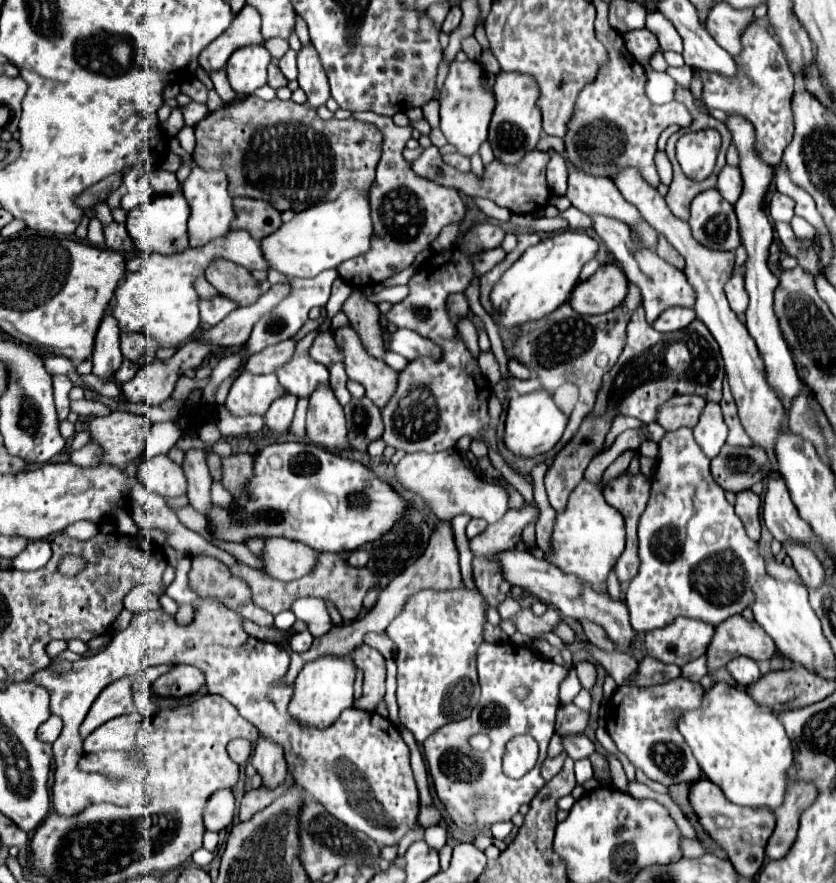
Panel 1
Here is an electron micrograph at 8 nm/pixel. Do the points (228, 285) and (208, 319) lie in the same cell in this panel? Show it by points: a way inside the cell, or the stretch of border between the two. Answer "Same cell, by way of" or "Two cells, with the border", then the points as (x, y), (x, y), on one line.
Two cells, with the border (217, 293), (223, 294), (224, 296), (231, 298), (232, 300), (234, 300), (236, 304), (239, 304), (239, 307)

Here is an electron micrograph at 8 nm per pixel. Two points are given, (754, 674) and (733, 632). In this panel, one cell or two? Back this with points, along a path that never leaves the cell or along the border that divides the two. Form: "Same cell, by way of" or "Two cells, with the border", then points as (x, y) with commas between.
Two cells, with the border (726, 667), (728, 665), (728, 662), (731, 662), (734, 658), (739, 657), (748, 657), (752, 660), (755, 660), (757, 663)

